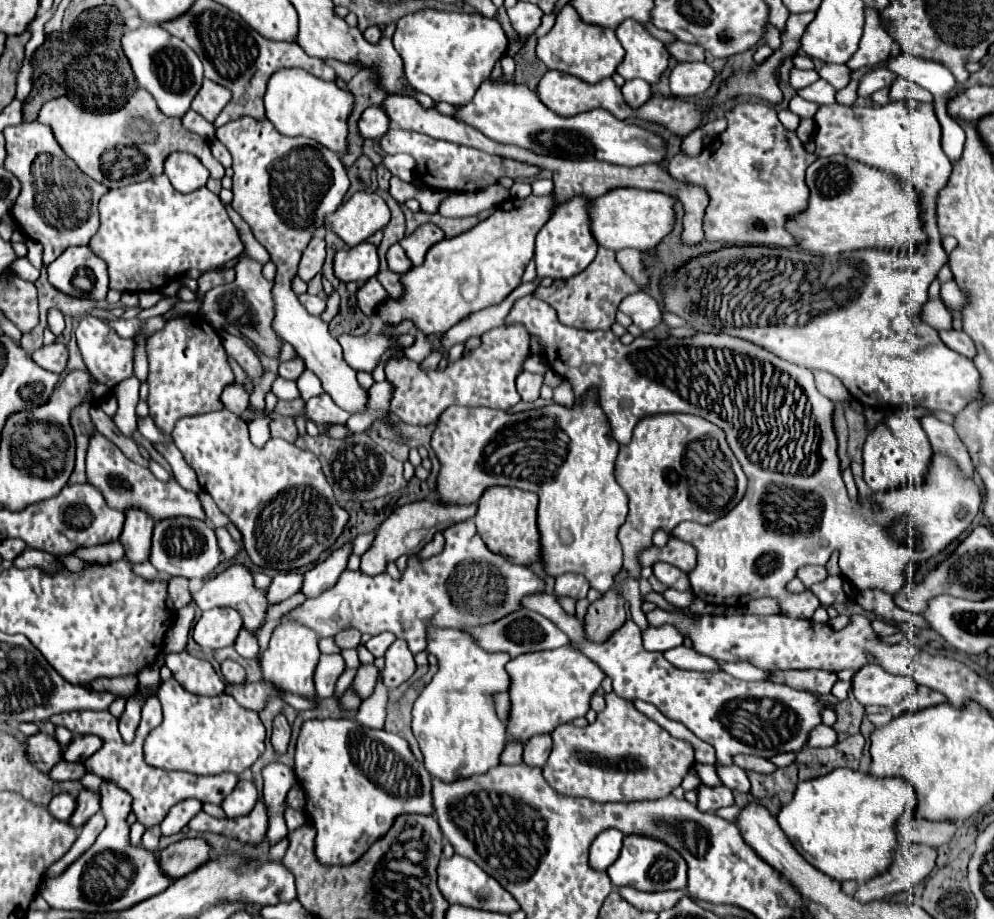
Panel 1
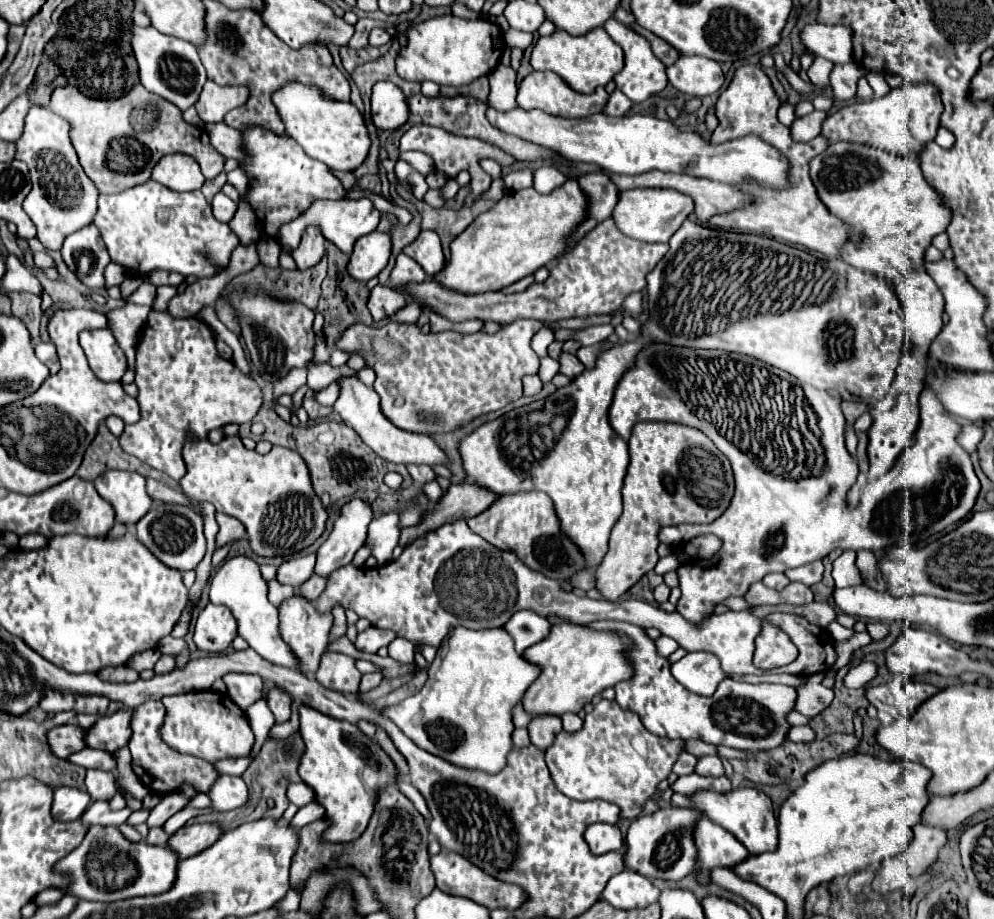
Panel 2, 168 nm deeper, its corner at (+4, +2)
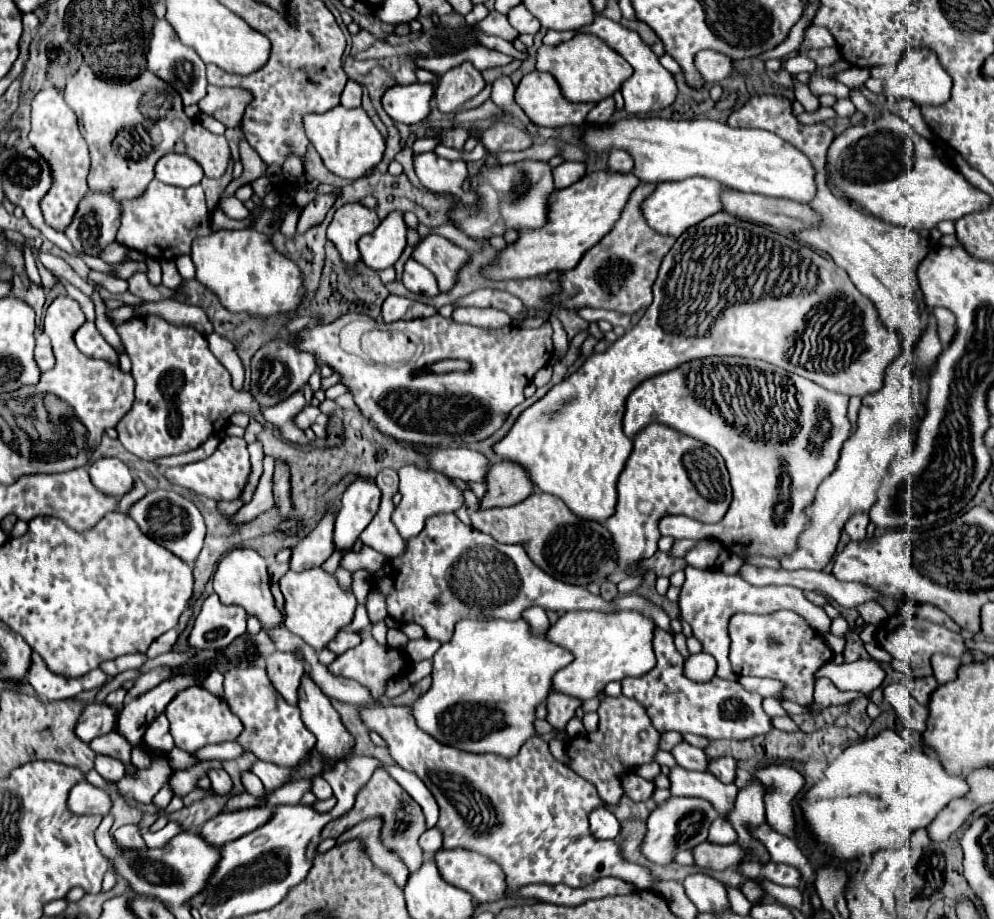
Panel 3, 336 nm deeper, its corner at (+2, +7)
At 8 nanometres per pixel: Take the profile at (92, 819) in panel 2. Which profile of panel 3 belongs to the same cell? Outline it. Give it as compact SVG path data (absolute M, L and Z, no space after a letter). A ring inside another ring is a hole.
M157 758L149 768L137 768L135 776L125 776L117 782L119 796L131 796L141 804L149 804L151 798L167 784L171 776L171 766L167 758Z

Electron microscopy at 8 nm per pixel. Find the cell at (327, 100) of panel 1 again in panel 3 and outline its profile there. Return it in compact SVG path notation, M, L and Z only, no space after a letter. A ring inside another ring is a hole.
M333 108L323 114L303 114L303 126L309 142L315 146L315 150L321 154L323 164L327 170L337 174L339 178L345 180L357 180L369 170L375 168L375 164L381 160L383 150L385 150L385 138L381 132L375 128L371 118L363 108ZM341 146L341 148L337 148Z

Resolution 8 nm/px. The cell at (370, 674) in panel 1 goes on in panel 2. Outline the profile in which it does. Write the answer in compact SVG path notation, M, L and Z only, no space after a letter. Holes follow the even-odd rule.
M397 637L397 639L389 645L389 657L395 659L397 663L413 665L413 663L415 663L415 647L413 647L413 643L409 643L407 639Z

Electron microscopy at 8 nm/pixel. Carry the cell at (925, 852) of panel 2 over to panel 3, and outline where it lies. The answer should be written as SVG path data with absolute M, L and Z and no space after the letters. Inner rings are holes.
M963 798L951 800L939 814L937 818L927 826L927 834L933 842L945 842L949 836L965 822L965 818L975 810L977 806L971 806L971 802Z

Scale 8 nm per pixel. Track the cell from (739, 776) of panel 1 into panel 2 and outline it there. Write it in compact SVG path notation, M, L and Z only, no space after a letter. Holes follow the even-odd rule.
M705 755L705 757L699 757L697 759L697 765L695 765L695 773L697 775L711 775L711 777L719 777L723 775L723 763L717 755Z

